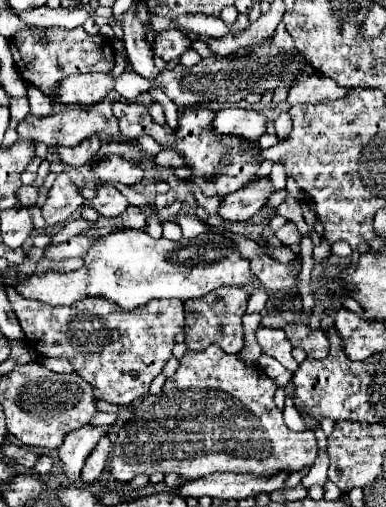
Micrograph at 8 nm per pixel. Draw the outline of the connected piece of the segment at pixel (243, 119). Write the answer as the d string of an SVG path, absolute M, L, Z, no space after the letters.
M221 109L213 121L213 129L215 133L229 133L257 141L267 133L267 117L255 109Z

